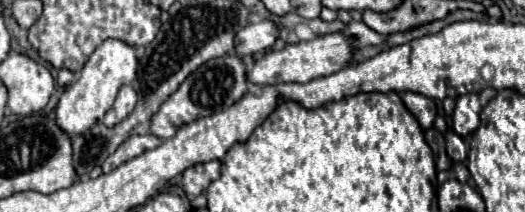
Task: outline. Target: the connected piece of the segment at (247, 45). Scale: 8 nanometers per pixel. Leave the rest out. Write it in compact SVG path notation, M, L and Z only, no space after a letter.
M270 19L250 23L242 31L238 31L234 39L236 55L242 57L242 55L254 55L258 51L266 51L274 45L278 37L280 37L280 27Z

